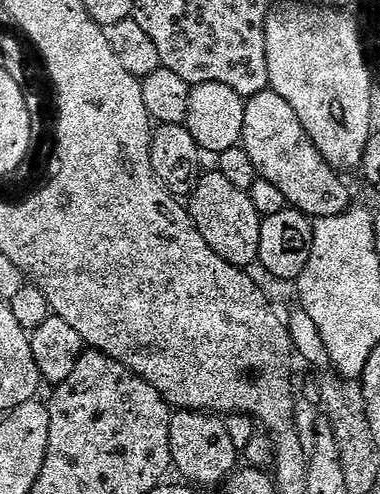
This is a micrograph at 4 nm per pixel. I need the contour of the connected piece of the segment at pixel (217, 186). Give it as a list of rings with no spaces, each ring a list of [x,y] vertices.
[[[216,170],[206,171],[202,175],[197,189],[191,194],[188,201],[189,217],[195,222],[195,226],[199,230],[199,234],[203,234],[203,238],[211,246],[211,250],[215,250],[229,264],[234,264],[236,268],[246,270],[252,269],[252,264],[258,263],[257,255],[259,254],[259,234],[261,233],[261,222],[263,217],[255,210],[255,202],[251,202],[249,193],[239,190],[239,186],[235,186],[227,178],[223,178],[223,174]]]

